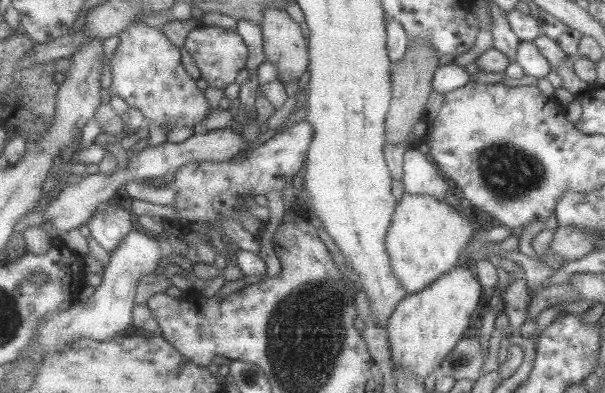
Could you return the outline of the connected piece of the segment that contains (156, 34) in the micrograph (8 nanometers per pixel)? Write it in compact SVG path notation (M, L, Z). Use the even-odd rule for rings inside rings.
M142 22L124 28L122 35L118 35L120 43L110 60L110 72L113 77L111 95L120 96L129 108L138 109L143 125L149 125L148 120L155 125L163 127L170 125L171 120L176 120L178 126L191 126L203 119L211 110L205 102L202 91L196 88L196 81L192 80L180 63L180 50L168 41L163 32L155 27L146 26Z

